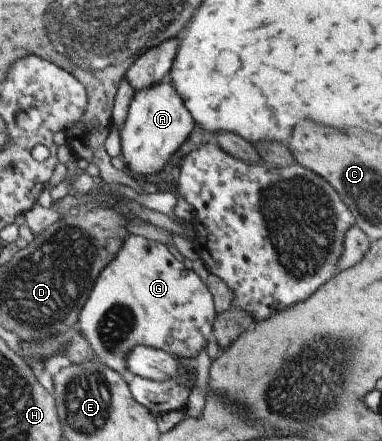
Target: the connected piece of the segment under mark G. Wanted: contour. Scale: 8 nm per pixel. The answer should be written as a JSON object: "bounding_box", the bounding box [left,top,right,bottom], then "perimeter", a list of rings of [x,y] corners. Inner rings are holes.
{"bounding_box":[79,234,218,377],"perimeter":[[[129,234],[123,241],[117,257],[99,274],[89,299],[79,314],[79,325],[81,333],[87,337],[99,361],[103,361],[109,369],[125,377],[129,367],[127,355],[135,347],[152,347],[185,359],[199,357],[201,349],[213,340],[218,310],[207,284],[203,283],[194,270],[187,269],[179,262],[166,245],[143,236]]]}

